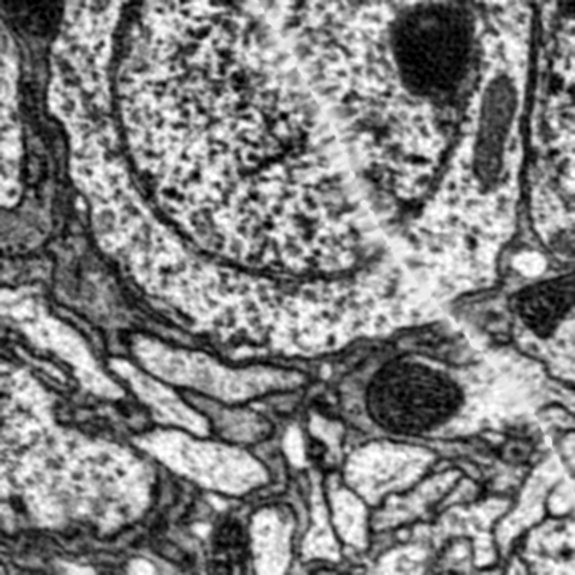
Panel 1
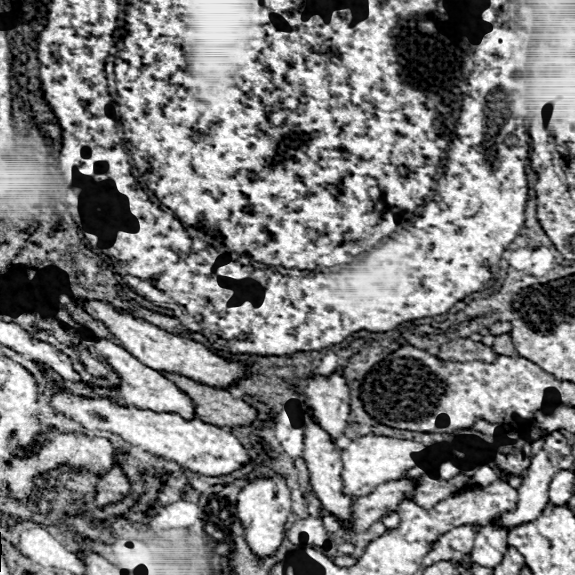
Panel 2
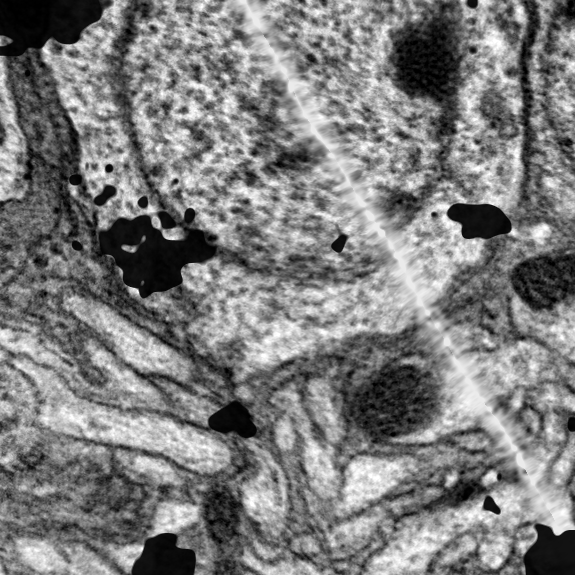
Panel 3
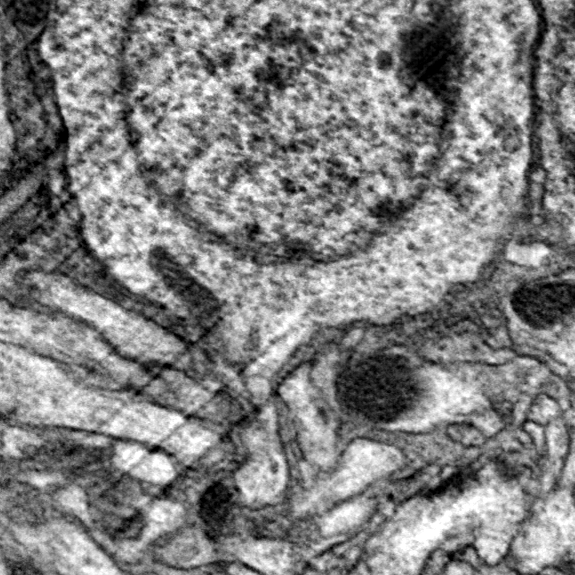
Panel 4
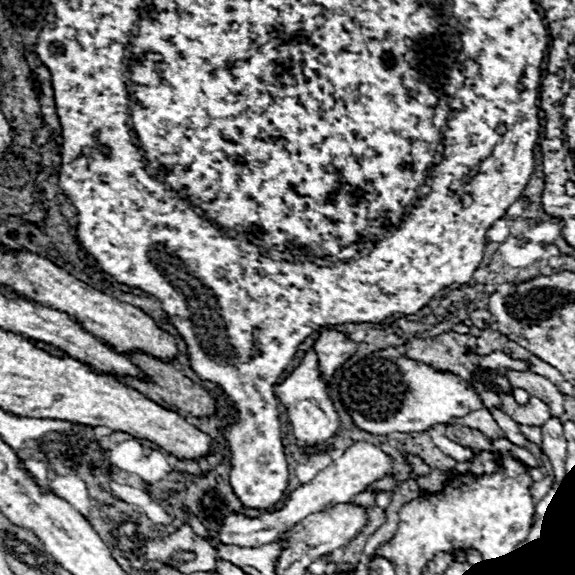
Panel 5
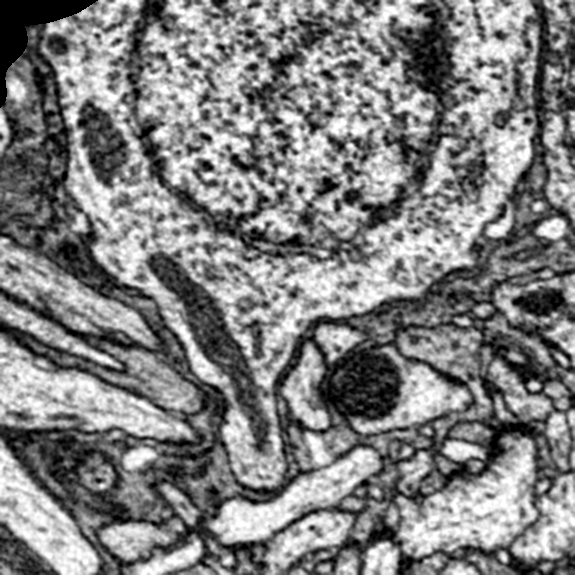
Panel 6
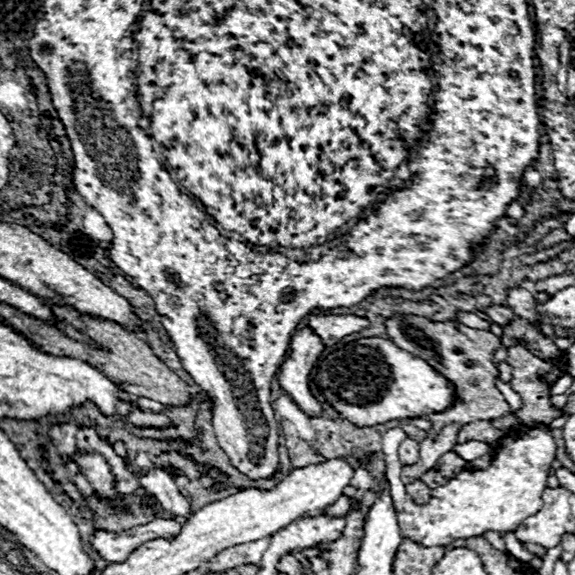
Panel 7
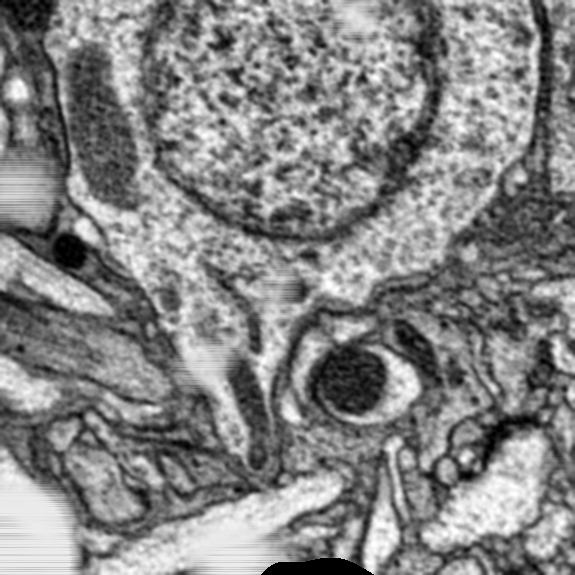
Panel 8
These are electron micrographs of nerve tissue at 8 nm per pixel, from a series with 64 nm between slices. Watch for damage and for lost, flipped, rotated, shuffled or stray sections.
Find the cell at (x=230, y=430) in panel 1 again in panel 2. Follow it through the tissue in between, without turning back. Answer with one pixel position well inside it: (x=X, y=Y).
(x=216, y=407)

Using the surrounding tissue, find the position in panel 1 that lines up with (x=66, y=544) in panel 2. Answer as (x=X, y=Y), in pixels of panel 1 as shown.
(x=70, y=550)

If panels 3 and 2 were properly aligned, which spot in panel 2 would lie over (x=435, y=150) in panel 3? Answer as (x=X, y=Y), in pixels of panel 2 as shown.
(x=432, y=156)

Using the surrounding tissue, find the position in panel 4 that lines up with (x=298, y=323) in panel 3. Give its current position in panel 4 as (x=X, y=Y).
(x=302, y=312)

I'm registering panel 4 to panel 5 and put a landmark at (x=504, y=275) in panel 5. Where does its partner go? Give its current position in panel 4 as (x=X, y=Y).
(x=511, y=273)

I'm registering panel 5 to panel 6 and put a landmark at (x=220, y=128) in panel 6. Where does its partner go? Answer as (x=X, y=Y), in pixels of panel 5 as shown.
(x=224, y=129)

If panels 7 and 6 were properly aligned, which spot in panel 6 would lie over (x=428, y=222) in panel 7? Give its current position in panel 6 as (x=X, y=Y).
(x=429, y=222)

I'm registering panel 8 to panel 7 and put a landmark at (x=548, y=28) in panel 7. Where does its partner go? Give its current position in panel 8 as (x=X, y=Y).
(x=557, y=30)

